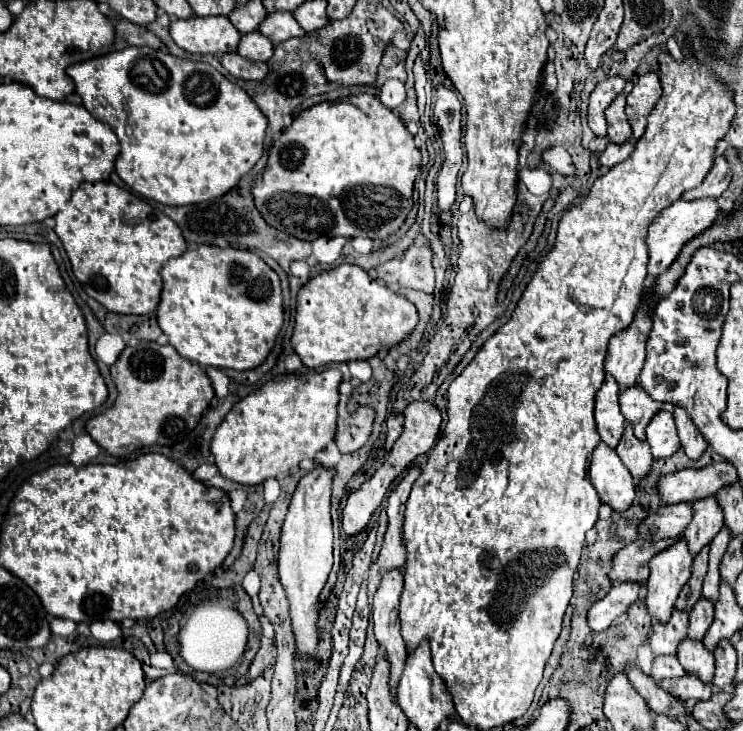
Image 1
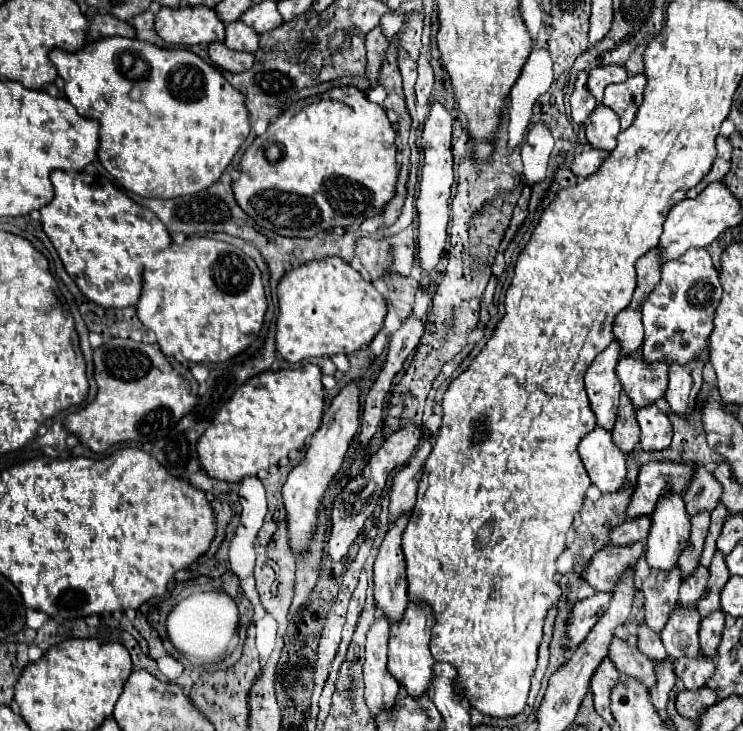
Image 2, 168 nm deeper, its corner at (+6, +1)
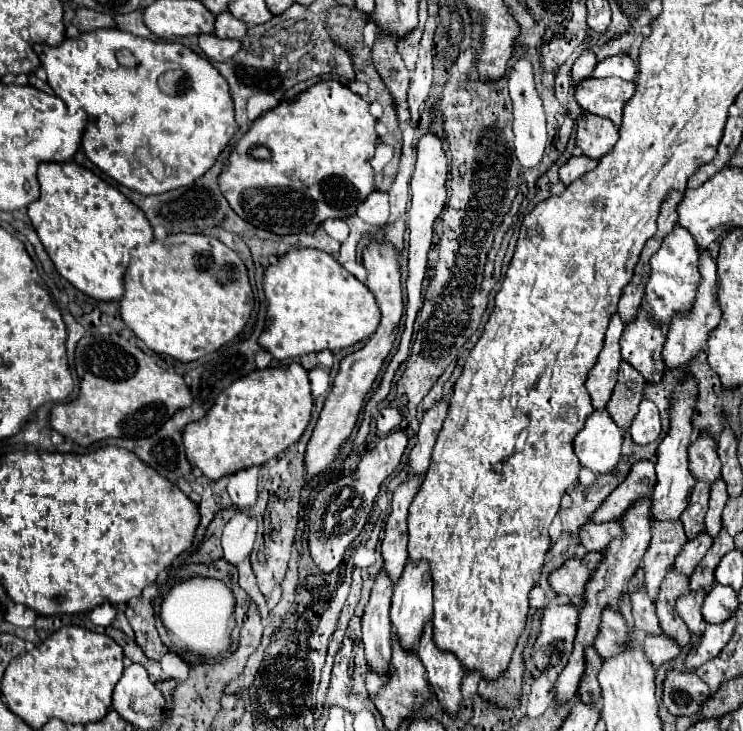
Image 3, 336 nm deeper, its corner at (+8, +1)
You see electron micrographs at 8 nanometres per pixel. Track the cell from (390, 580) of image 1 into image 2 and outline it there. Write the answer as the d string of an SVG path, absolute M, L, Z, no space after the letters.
M409 513L391 523L375 559L375 603L377 609L391 621L401 619L409 603L405 557L401 551L401 533L407 519Z

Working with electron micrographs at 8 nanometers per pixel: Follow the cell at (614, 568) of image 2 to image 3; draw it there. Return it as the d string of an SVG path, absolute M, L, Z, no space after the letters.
M591 551L581 559L569 559L561 569L551 573L551 577L549 577L551 587L557 593L567 593L571 603L583 605L585 603L585 599L583 599L585 585L593 577L593 571L595 571L595 567L599 567L601 559L603 559L601 551Z

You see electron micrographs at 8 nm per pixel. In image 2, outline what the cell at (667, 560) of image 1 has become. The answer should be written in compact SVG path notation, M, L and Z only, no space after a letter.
M665 491L651 513L651 531L647 537L645 557L649 567L671 569L689 541L689 515L683 493Z

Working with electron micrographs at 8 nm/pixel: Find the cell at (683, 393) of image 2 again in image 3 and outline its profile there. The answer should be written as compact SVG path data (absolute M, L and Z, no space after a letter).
M701 251L701 287L697 295L697 307L693 307L693 315L689 319L673 319L673 327L669 327L669 335L665 341L665 351L663 351L663 361L667 369L679 369L685 367L691 359L695 359L703 351L703 341L707 341L709 333L719 325L721 321L721 311L715 301L715 285L717 285L717 265L711 259L709 251Z

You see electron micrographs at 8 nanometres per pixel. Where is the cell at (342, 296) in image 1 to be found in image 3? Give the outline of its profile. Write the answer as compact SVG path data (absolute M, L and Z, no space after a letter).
M295 249L285 253L277 265L265 269L263 291L271 321L259 337L259 345L275 359L351 347L369 339L381 321L373 293L333 255L319 249Z

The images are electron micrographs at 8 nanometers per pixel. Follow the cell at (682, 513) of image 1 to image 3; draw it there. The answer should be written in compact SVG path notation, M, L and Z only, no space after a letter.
M619 521L609 523L587 523L581 527L581 543L587 551L603 551L613 539L623 535L623 525Z

